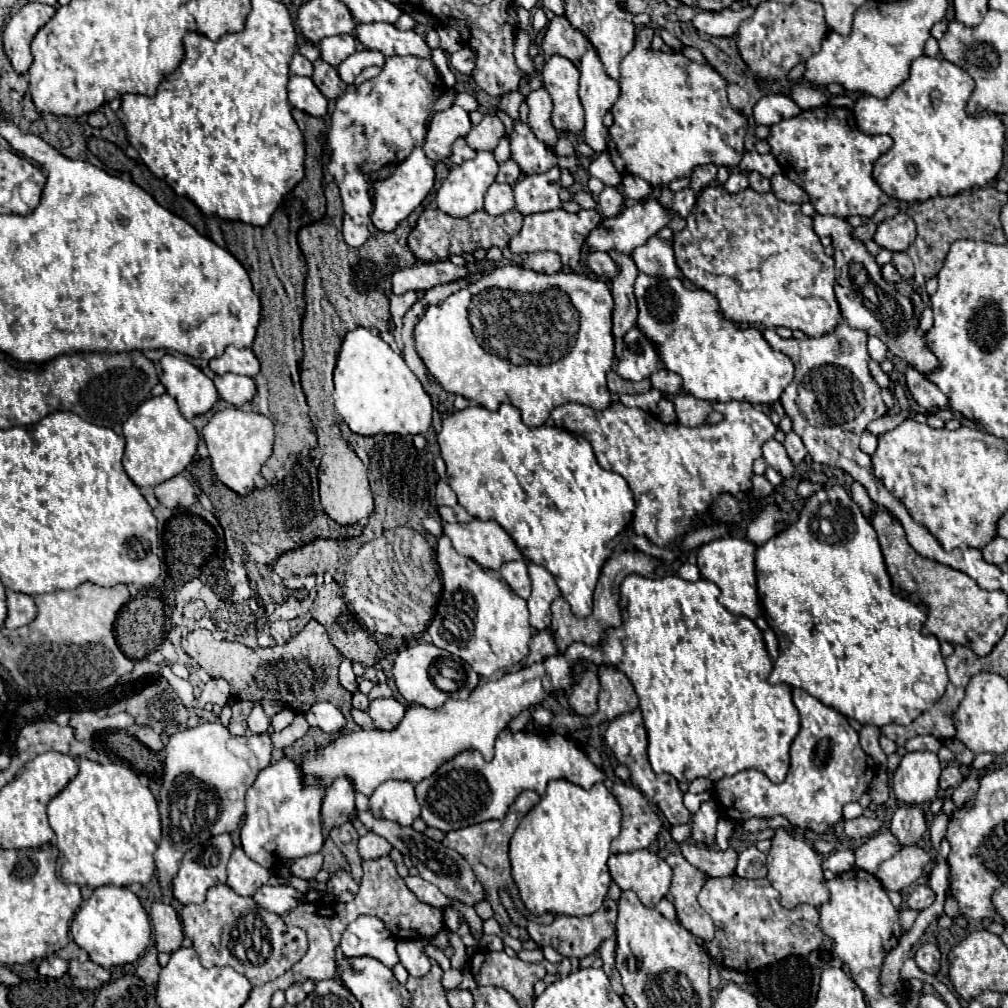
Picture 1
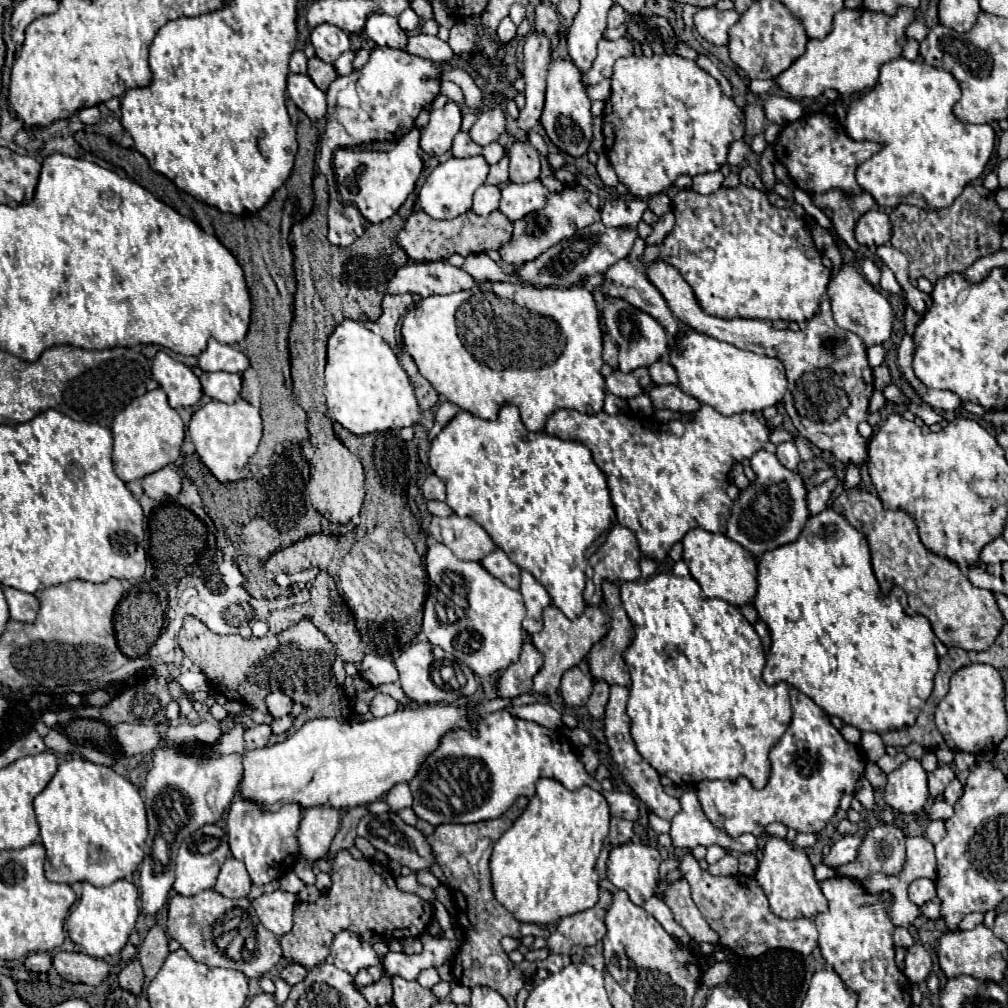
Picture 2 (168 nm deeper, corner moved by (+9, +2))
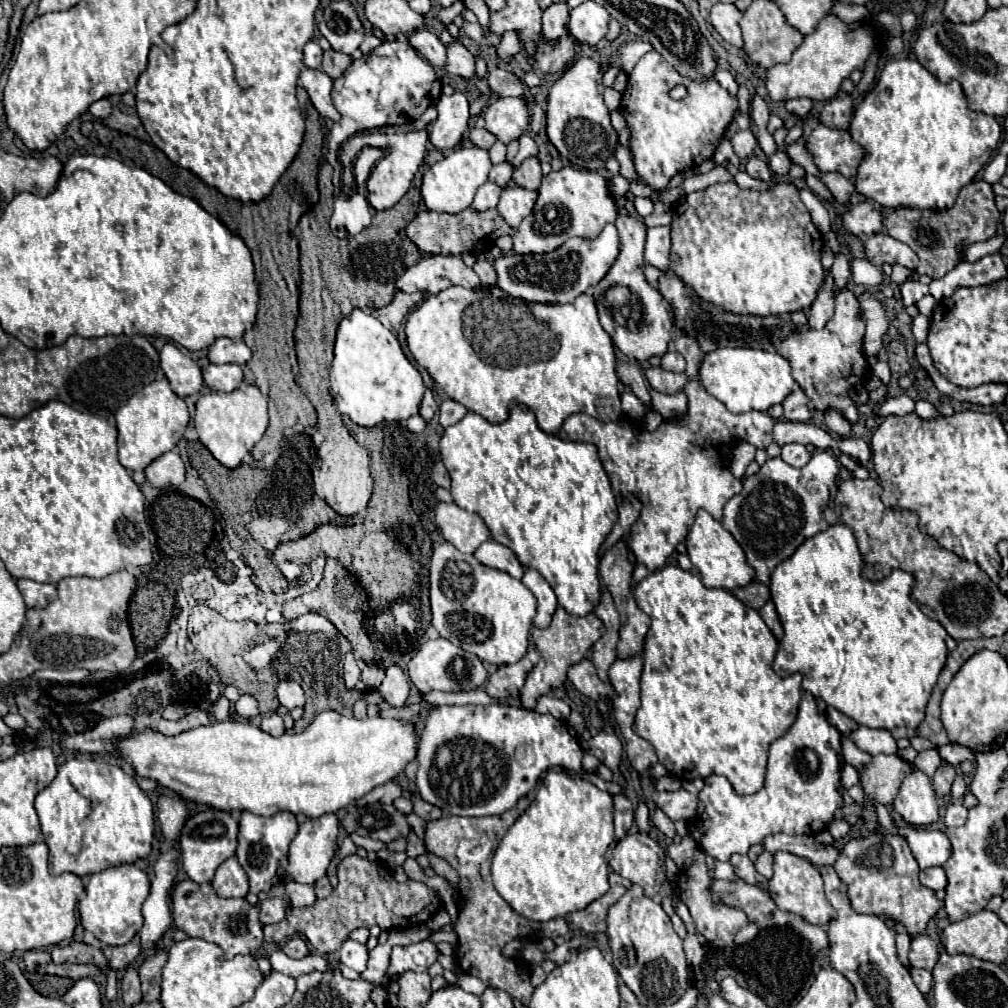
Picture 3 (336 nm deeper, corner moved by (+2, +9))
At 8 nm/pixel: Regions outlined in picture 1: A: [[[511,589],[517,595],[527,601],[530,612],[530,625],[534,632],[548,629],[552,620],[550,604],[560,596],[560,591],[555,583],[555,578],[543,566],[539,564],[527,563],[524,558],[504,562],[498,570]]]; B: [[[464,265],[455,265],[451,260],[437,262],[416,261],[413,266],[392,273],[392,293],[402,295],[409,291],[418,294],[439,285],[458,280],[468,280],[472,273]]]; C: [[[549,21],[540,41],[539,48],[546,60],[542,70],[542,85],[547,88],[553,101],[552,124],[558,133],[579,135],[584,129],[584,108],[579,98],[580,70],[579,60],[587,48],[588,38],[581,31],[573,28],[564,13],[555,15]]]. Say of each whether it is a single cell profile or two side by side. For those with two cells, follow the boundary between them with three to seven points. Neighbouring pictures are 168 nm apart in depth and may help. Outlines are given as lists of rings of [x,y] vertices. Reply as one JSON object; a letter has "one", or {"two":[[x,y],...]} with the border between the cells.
{"A":{"two":[[528,563],[527,573],[531,581],[531,590],[527,600]]},"B":"one","C":{"two":[[546,58],[550,55],[558,54],[570,59],[577,65]]}}

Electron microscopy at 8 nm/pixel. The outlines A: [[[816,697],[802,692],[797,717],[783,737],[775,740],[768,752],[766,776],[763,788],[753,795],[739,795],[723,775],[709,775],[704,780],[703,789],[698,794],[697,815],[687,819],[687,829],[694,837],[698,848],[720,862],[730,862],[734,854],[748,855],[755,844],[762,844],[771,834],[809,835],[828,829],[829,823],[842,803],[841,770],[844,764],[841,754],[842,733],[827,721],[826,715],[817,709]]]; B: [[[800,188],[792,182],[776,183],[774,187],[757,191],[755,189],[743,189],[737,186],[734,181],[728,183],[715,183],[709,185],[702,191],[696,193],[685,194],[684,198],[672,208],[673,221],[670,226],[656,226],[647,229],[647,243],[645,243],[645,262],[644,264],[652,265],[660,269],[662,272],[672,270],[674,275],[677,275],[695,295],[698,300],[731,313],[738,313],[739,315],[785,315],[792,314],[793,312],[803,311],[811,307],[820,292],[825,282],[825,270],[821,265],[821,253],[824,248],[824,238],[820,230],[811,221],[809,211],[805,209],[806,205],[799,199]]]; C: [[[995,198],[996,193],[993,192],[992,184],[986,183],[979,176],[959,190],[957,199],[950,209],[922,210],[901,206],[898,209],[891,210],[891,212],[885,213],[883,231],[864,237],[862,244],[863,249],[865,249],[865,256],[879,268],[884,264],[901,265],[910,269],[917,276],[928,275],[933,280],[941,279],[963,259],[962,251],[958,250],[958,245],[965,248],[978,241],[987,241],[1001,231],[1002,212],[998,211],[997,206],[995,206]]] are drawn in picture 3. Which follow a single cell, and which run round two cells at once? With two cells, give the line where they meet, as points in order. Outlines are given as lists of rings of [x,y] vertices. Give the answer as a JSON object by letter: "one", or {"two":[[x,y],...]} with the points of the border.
{"A":"one","B":{"two":[[670,226],[670,248],[670,269]]},"C":{"two":[[883,231],[900,240],[913,251],[918,259],[915,273]]}}

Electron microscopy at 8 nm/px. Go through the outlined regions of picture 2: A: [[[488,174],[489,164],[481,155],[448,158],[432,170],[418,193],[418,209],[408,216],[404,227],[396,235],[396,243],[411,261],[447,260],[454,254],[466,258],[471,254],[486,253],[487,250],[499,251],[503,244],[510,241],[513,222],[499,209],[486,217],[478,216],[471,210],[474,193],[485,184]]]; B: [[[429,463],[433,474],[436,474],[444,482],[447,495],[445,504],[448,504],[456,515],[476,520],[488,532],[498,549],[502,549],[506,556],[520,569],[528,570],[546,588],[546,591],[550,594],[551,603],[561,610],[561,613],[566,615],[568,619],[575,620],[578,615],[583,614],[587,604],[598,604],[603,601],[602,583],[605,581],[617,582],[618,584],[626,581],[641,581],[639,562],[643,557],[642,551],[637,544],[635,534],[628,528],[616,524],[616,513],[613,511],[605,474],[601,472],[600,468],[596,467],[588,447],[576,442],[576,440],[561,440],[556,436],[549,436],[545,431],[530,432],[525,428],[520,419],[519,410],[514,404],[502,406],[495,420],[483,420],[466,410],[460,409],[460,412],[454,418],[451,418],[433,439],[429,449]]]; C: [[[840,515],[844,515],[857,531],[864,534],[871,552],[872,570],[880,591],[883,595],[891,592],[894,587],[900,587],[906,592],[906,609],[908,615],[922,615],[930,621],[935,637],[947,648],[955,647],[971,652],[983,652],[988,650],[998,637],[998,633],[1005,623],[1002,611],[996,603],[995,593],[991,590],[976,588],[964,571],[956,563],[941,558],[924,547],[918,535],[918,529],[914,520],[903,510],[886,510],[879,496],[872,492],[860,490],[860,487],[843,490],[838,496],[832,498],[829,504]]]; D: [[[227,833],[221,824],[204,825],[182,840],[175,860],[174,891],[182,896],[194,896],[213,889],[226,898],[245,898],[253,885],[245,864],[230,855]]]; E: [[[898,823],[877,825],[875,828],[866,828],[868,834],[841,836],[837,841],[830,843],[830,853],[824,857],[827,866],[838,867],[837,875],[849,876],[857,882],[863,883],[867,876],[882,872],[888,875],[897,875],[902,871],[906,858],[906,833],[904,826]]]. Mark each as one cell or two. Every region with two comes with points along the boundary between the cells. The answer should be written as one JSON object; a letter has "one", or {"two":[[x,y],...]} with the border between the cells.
{"A":{"two":[[418,209],[420,208],[438,219],[455,217],[460,213],[470,210]]},"B":{"two":[[615,523],[606,533],[603,542],[587,559],[582,593],[587,603]]},"C":"one","D":{"two":[[229,854],[219,868],[213,888]]},"E":{"two":[[862,835],[857,859],[841,864],[838,867]]}}

